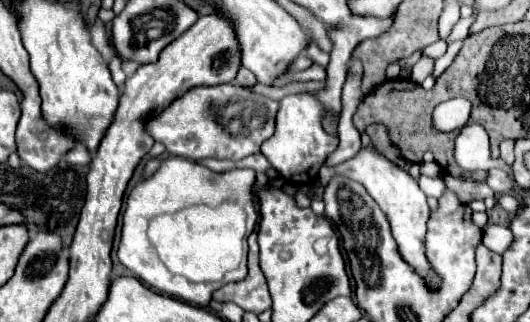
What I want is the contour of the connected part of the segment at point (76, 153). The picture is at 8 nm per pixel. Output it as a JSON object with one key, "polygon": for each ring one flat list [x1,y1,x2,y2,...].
{"polygon":[[76,144,74,148,70,148,66,154,64,154,64,160,70,162,70,164,88,164,90,162,90,152,86,148,82,148,80,144]]}

